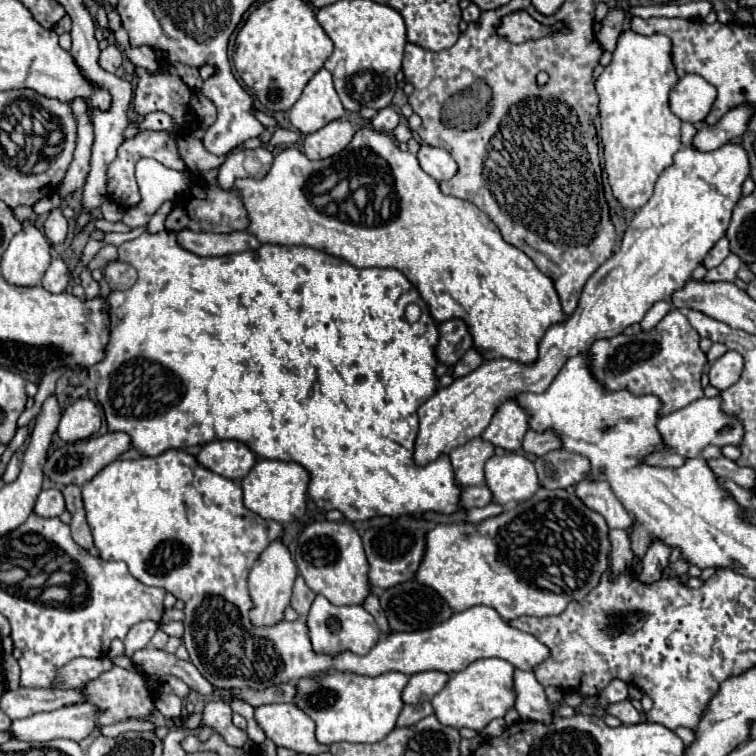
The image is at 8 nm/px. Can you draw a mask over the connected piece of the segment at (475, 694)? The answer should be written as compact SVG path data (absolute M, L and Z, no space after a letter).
M479 659L471 663L467 669L453 673L449 683L441 693L433 697L435 715L443 725L461 729L481 731L489 721L497 717L505 717L509 709L515 705L515 689L513 689L513 671L515 667L505 659Z

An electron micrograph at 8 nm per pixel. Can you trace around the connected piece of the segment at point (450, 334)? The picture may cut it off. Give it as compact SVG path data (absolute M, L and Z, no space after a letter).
M451 319L439 325L439 343L435 347L439 363L453 367L459 361L459 357L463 357L463 353L471 347L473 341L463 321Z

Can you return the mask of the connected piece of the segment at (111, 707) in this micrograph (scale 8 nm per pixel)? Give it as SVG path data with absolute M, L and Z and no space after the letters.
M113 667L111 671L103 673L99 679L89 681L85 685L85 695L89 703L95 703L99 709L103 709L105 713L99 717L99 725L113 725L125 719L149 719L151 713L155 711L153 705L153 693L147 691L145 683L143 683L143 675L127 671L123 667Z

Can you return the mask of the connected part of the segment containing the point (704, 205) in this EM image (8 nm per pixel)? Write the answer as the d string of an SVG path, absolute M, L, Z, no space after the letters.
M725 143L723 147L719 147L715 151L707 151L707 153L699 151L691 145L679 149L675 153L675 163L663 171L647 205L643 205L635 213L629 229L625 231L619 251L615 251L613 257L607 259L589 277L575 313L565 323L557 323L547 329L545 337L539 343L539 359L535 363L523 365L523 363L509 361L509 359L485 361L485 363L481 363L481 367L471 371L469 375L459 377L449 387L435 391L435 395L429 397L419 407L419 411L417 411L419 433L415 439L415 453L413 453L415 463L427 465L427 463L435 461L437 457L449 453L451 449L465 445L469 439L479 437L485 431L485 427L489 425L495 409L503 401L507 401L519 393L525 393L525 391L543 393L569 357L573 357L575 353L587 351L597 339L615 337L615 335L623 333L629 325L641 323L643 315L649 311L649 307L653 303L669 299L675 289L681 289L683 283L691 277L693 269L699 263L703 263L709 249L725 235L727 225L731 221L731 209L735 207L735 201L739 201L739 197L741 197L741 187L743 187L743 181L747 179L749 171L751 171L751 167L749 167L747 151L739 143Z

